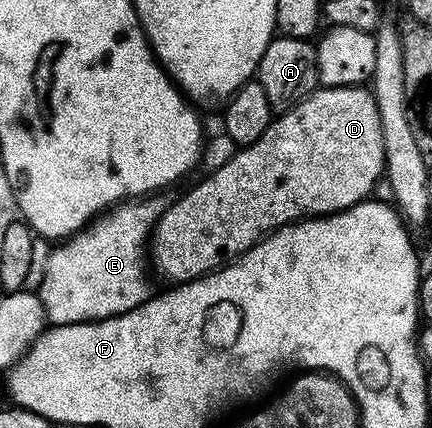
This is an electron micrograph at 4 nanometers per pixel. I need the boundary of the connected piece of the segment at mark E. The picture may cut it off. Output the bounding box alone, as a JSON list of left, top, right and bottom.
[37,197,163,326]

